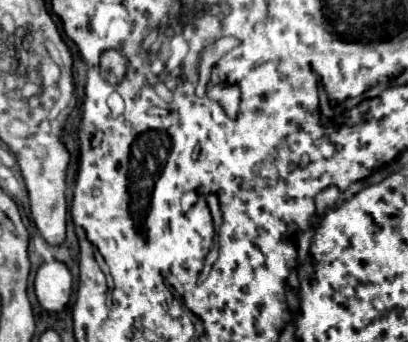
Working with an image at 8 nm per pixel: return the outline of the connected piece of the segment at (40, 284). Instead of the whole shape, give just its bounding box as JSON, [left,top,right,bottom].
[34,261,72,311]

